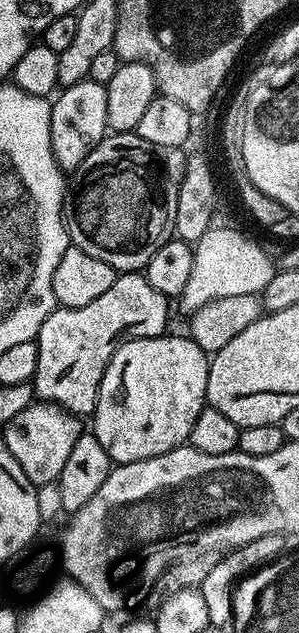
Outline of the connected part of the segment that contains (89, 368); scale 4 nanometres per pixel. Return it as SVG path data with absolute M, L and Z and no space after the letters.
M116 274L113 285L80 307L59 307L41 325L33 391L42 402L54 404L76 417L94 416L101 377L121 344L164 334L168 296L149 285L146 274Z

